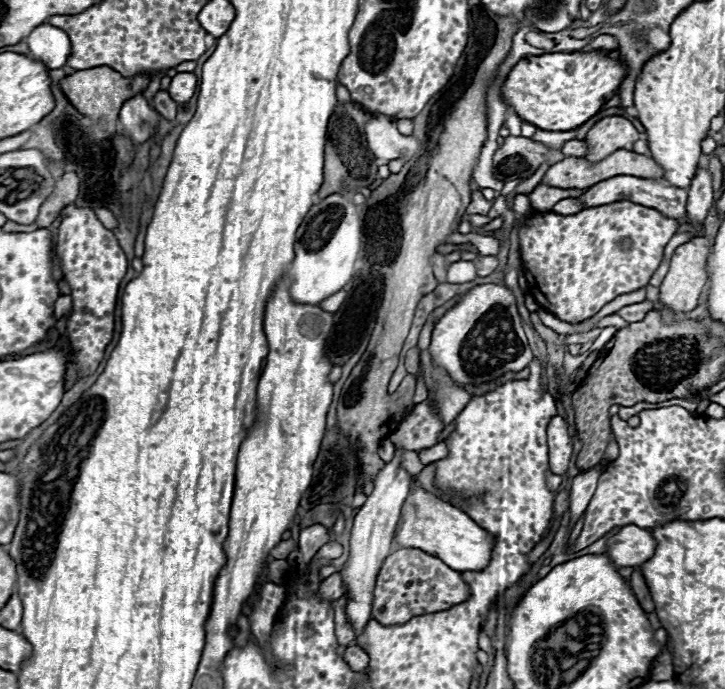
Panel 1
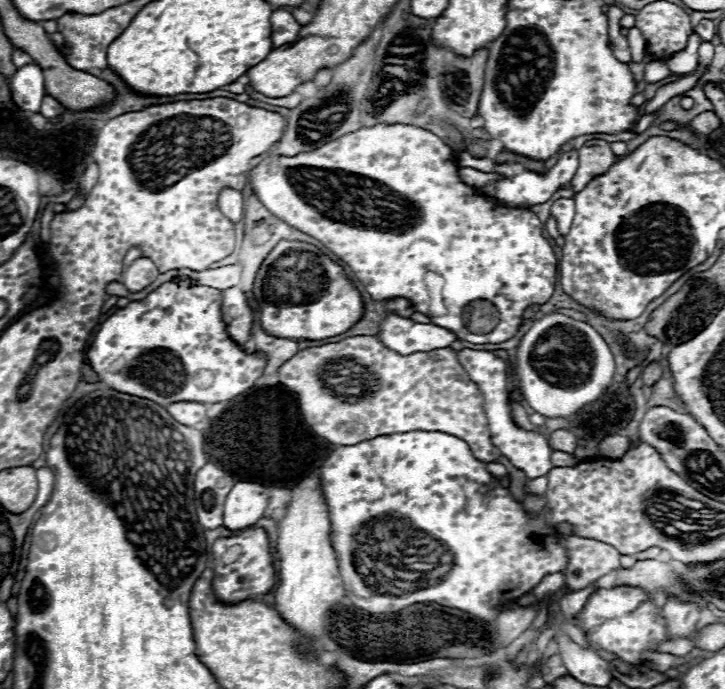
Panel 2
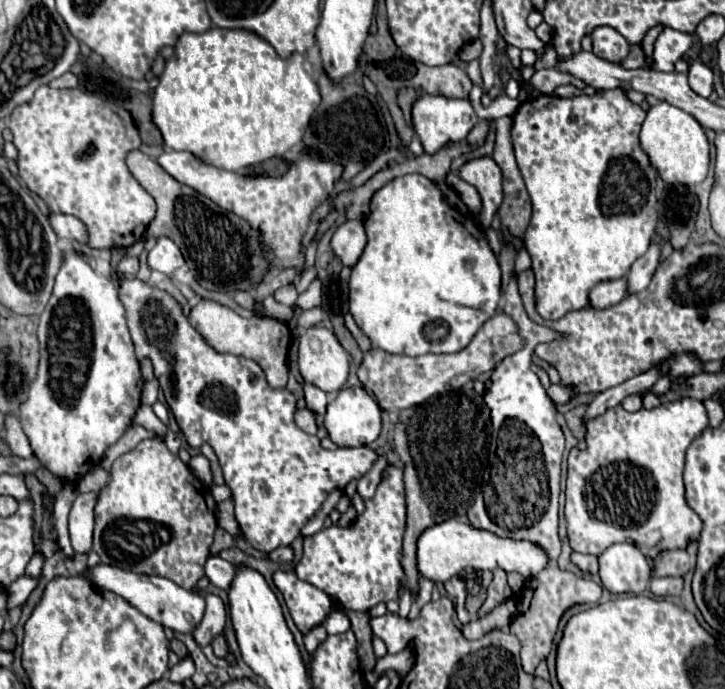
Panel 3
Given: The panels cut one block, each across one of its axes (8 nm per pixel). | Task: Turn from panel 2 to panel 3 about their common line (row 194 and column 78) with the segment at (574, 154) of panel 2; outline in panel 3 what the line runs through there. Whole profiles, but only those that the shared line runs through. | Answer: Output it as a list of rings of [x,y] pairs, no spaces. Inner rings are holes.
[[[78,494],[70,510],[70,538],[76,552],[92,550],[92,528],[94,528],[94,506],[98,494]]]

